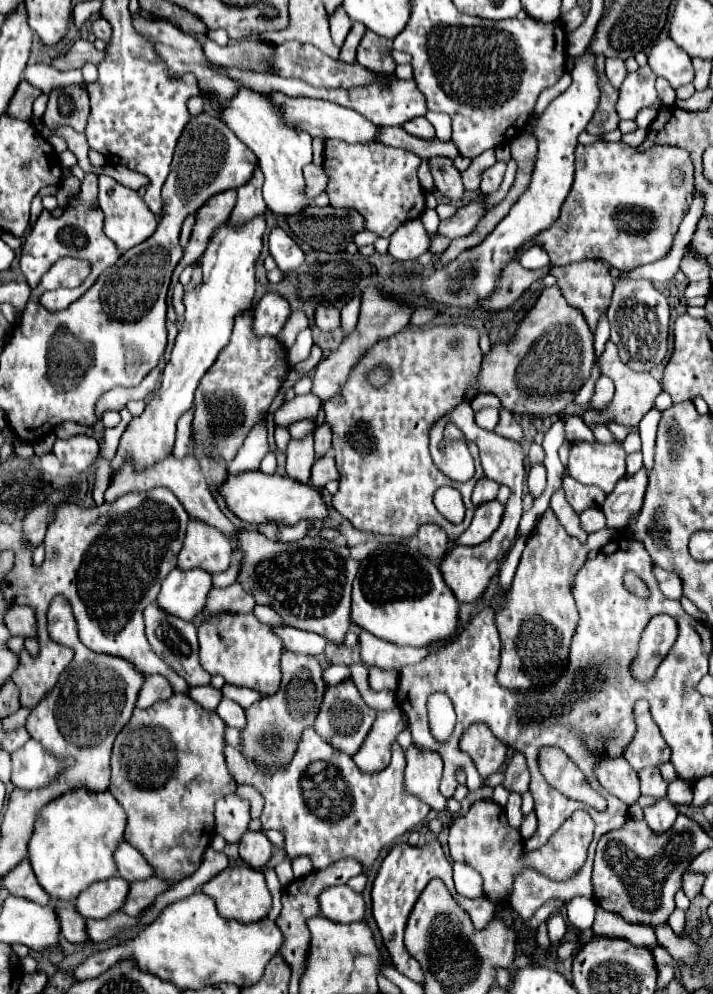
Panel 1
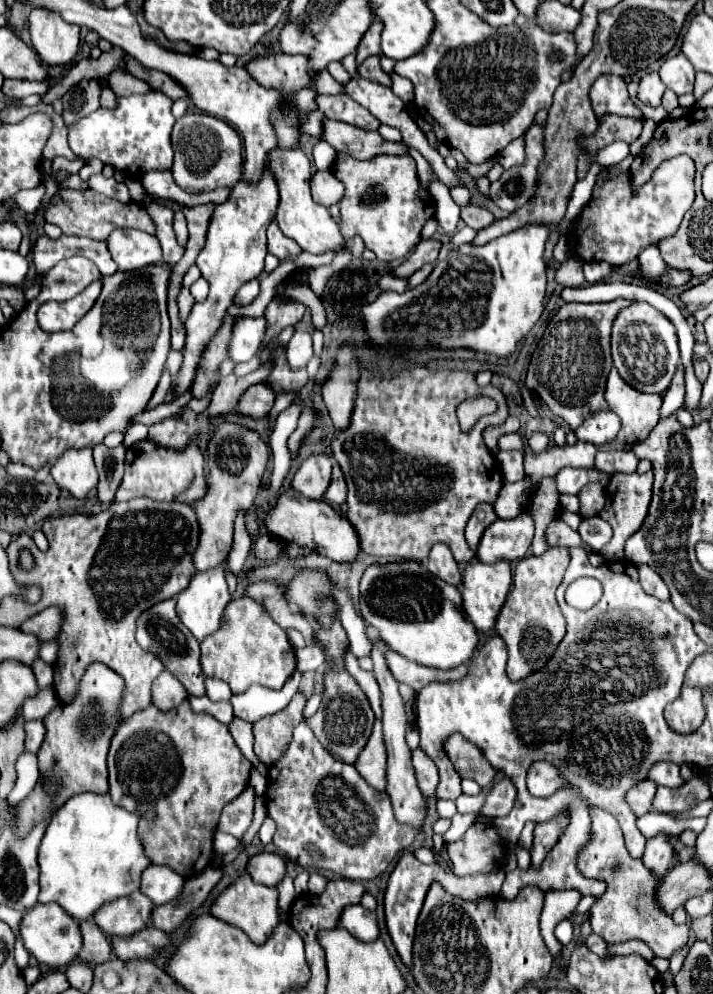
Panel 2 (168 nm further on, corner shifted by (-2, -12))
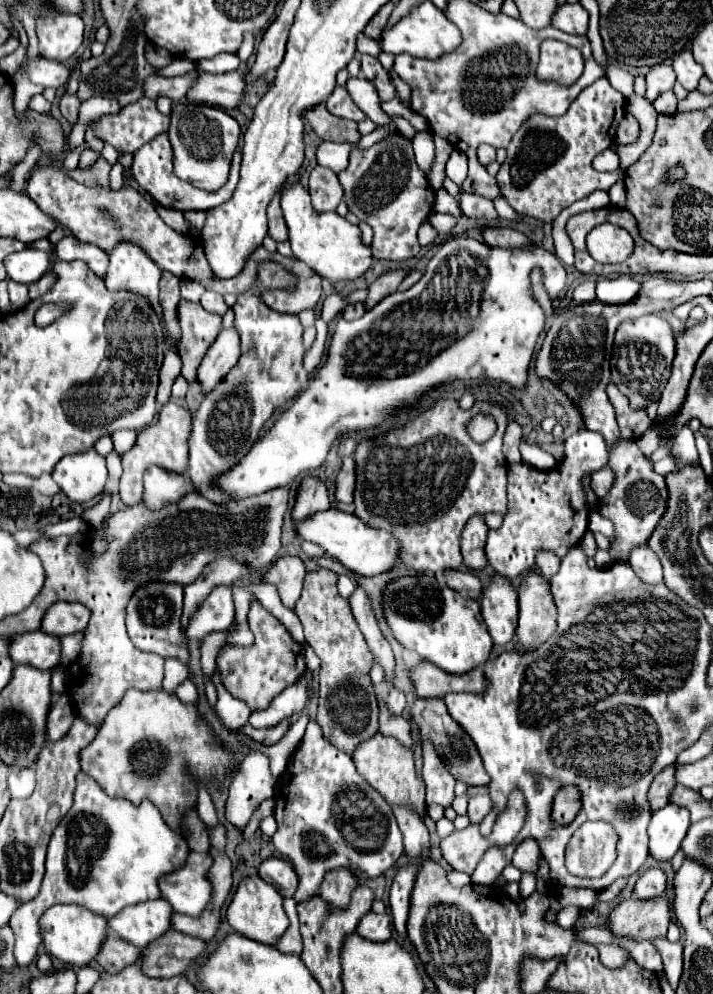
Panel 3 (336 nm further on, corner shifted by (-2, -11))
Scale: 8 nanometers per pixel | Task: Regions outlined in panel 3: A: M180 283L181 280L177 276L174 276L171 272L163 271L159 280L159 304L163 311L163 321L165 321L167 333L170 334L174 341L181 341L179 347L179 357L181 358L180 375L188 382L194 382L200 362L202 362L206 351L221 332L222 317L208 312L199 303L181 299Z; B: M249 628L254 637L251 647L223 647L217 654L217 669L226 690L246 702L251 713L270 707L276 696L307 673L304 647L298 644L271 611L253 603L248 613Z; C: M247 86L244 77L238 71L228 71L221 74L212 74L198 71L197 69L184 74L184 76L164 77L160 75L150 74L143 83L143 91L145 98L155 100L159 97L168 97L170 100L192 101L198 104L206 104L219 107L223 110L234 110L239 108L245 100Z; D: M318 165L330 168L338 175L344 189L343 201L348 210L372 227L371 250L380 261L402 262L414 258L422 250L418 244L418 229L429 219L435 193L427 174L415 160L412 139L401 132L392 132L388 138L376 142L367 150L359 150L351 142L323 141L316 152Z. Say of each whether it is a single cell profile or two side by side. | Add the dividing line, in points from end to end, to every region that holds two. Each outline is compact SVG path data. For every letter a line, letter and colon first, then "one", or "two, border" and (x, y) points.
A: two, border (181, 299), (177, 303), (176, 308), (180, 339)
B: one
C: two, border (201, 72), (189, 87), (184, 96), (185, 99)
D: two, border (354, 146), (349, 152), (347, 165), (337, 174)

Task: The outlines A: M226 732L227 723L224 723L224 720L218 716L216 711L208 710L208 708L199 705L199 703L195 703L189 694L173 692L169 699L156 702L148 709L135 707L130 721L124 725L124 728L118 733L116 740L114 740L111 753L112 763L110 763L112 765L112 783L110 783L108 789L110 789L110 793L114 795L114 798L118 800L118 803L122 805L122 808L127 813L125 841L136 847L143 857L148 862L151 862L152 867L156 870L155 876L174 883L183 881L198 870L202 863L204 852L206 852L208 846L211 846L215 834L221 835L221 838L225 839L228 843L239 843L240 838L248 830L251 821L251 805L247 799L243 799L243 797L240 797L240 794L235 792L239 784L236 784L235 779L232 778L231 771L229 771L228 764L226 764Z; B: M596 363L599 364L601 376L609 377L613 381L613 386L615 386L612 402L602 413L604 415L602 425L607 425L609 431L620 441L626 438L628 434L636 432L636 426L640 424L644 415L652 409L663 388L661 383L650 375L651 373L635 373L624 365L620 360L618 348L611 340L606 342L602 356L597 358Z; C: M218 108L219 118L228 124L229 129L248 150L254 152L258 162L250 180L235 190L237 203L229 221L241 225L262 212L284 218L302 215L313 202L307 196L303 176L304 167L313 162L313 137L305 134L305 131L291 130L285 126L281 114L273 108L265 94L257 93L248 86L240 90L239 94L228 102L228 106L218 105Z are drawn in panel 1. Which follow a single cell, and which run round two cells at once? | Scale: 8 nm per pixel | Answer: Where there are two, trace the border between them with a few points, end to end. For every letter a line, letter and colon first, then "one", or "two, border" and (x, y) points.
A: two, border (234, 792), (222, 796), (214, 804), (213, 830), (215, 833)
B: two, border (606, 424), (608, 422), (617, 422), (635, 427)
C: two, border (258, 164), (264, 178), (261, 193), (267, 211)

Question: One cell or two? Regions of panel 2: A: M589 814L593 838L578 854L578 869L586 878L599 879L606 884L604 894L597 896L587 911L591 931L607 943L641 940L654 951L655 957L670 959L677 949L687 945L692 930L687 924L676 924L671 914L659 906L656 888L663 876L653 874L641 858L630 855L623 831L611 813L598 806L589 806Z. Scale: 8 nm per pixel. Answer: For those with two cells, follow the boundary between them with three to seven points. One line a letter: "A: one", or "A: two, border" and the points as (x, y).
A: one

